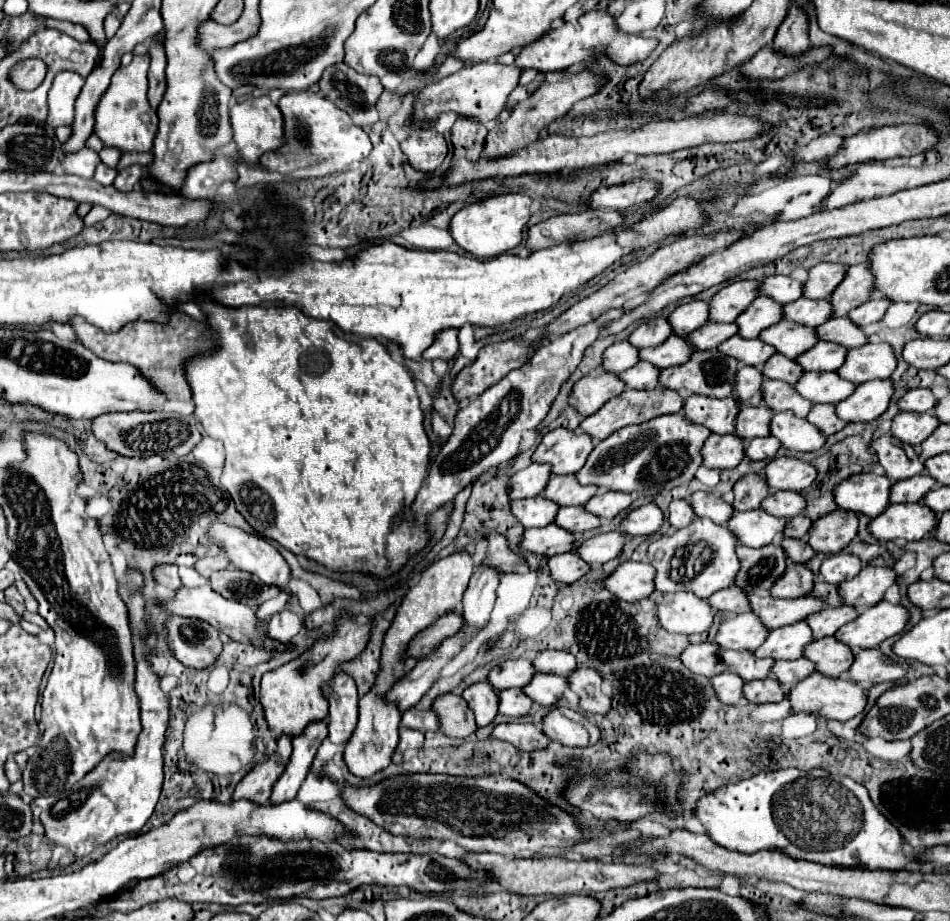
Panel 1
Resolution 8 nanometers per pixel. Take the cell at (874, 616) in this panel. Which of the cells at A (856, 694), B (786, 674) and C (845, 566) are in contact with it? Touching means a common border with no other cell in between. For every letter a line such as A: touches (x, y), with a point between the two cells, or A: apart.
A: apart
B: apart
C: apart

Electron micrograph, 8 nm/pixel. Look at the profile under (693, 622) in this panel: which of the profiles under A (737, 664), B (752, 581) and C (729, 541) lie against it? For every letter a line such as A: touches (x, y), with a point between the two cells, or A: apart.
A: apart
B: apart
C: touches (688, 591)

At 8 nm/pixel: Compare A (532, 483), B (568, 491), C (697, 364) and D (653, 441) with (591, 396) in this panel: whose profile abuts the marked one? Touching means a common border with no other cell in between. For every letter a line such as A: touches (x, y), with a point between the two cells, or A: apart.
A: apart
B: apart
C: apart
D: apart

